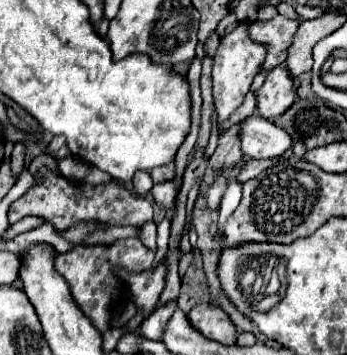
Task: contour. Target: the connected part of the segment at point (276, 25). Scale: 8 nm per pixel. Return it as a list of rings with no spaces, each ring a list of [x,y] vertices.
[[[275,16],[273,20],[261,22],[255,20],[251,22],[251,38],[267,44],[267,58],[263,68],[271,70],[287,60],[287,50],[295,38],[295,32],[301,24],[301,18],[285,18],[285,16]]]

